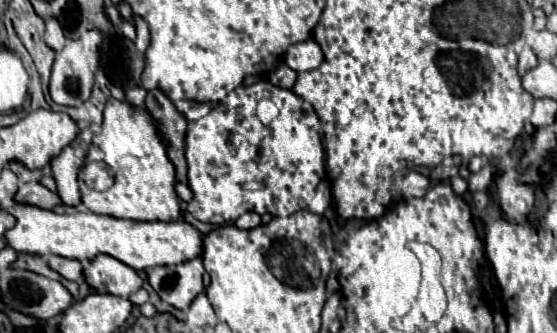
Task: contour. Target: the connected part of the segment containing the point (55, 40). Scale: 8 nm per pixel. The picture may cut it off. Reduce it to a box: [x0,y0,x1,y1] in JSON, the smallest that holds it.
[44,19,66,53]

